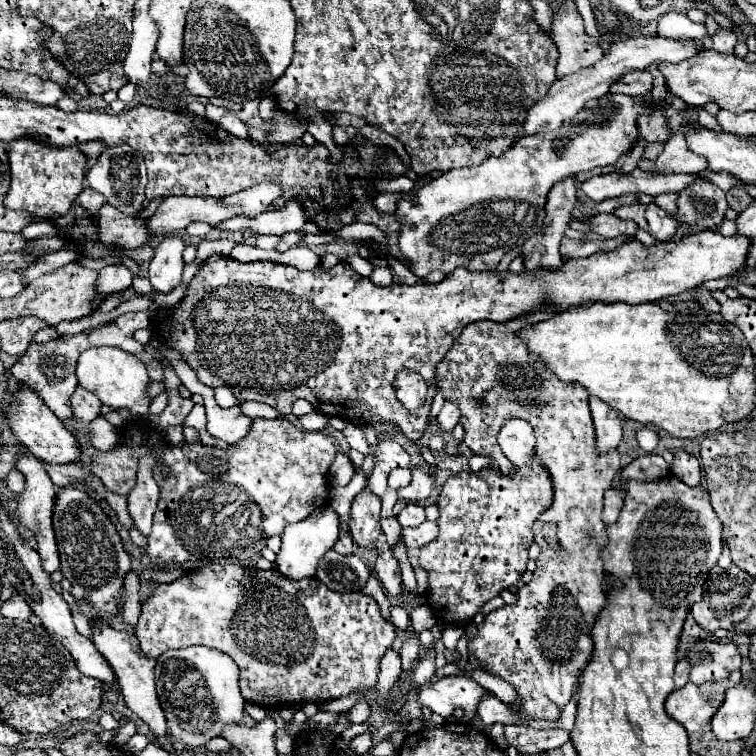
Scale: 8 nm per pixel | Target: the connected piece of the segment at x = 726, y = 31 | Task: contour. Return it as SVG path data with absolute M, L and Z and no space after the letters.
M719 28L713 36L709 36L709 40L705 40L703 44L707 44L709 48L721 50L721 52L733 52L735 44L737 44L737 34L731 28Z

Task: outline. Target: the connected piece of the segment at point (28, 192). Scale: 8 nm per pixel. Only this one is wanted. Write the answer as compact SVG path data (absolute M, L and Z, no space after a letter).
M17 138L9 148L11 188L3 200L5 206L27 210L33 216L47 220L55 214L65 214L79 192L83 190L83 178L87 172L87 156L77 146L49 146L35 138Z

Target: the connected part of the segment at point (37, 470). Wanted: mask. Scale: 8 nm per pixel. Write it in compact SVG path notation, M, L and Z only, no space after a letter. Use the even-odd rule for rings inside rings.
M19 456L15 462L15 468L19 472L25 474L25 490L19 496L17 508L15 508L15 518L23 528L29 528L39 544L39 554L41 554L41 562L43 562L43 570L45 572L55 572L59 570L59 552L57 552L57 542L55 542L55 534L53 534L53 526L51 526L51 514L53 514L53 502L55 502L55 488L53 482L49 480L43 462L39 462L35 456Z

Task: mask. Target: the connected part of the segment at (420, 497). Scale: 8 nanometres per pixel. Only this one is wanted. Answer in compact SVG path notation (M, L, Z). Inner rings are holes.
M413 466L411 472L413 472L411 484L405 486L405 488L399 488L397 494L399 494L401 500L405 500L409 504L423 502L423 500L427 500L433 494L433 490L435 490L435 478L433 478L433 474L425 472L419 466Z

